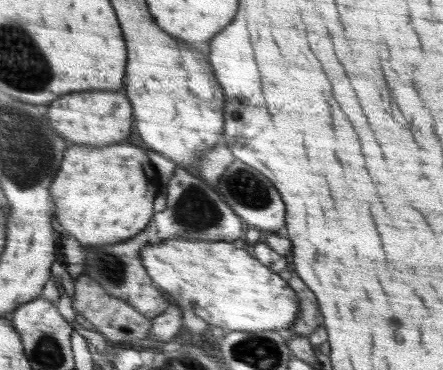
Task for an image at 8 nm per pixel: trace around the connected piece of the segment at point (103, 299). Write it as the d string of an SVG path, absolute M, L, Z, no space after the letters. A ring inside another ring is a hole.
M81 274L74 279L74 294L72 308L75 313L82 315L93 325L93 330L99 332L106 340L128 342L131 344L145 345L150 339L152 319L141 315L134 307L118 297L109 295L96 281L87 274Z

